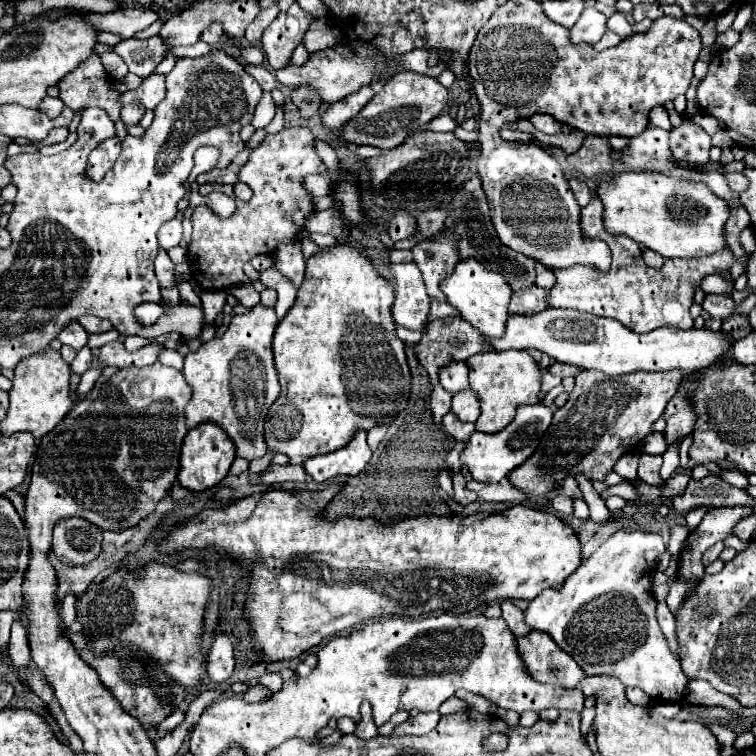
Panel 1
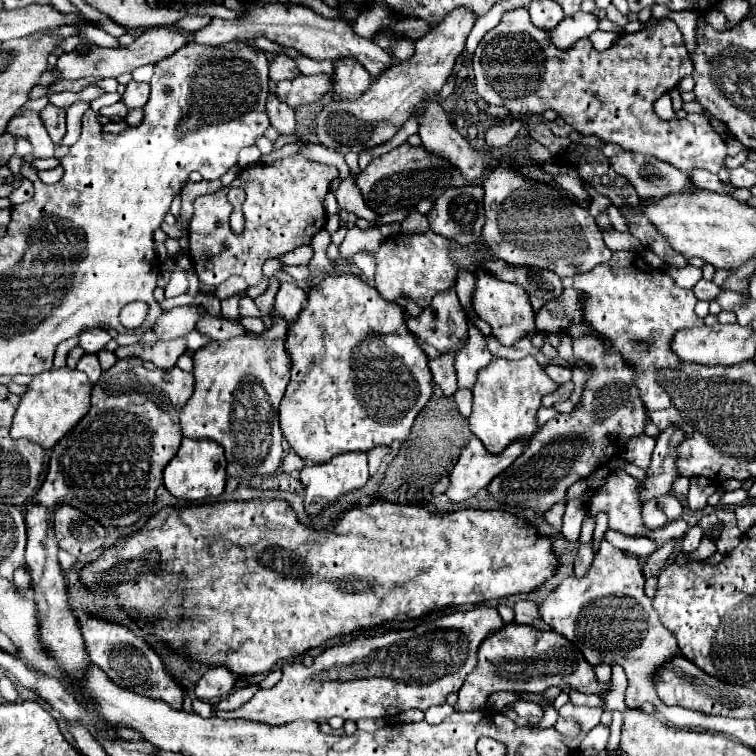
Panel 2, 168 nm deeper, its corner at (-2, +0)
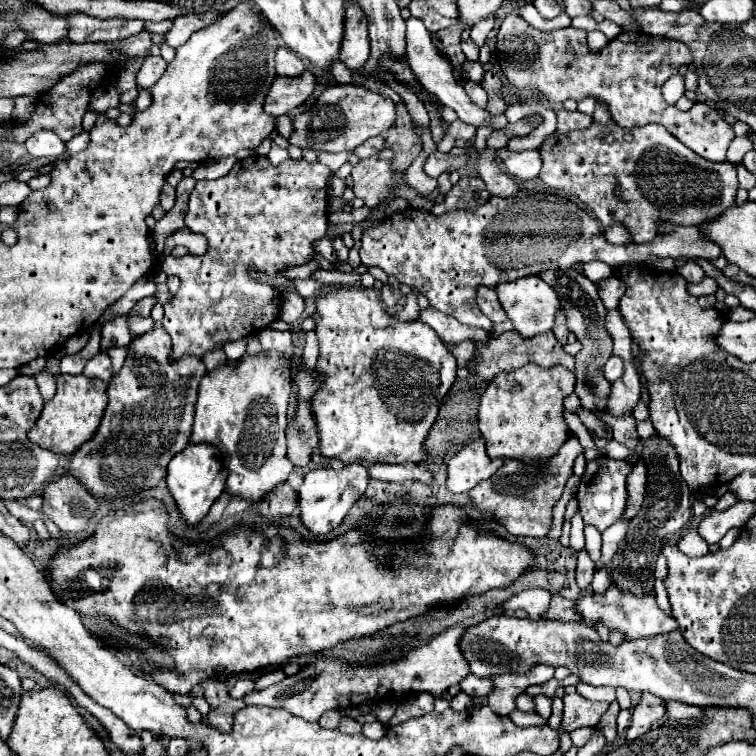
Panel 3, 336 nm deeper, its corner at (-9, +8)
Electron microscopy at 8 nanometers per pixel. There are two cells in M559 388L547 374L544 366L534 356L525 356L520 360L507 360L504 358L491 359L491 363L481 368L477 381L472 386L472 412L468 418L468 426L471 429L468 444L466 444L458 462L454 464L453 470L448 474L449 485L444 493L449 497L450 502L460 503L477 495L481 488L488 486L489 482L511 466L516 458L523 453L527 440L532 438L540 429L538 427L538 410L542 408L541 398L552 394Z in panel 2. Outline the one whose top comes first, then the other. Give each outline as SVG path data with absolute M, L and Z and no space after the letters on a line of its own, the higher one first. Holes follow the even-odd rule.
M528 355L515 361L494 357L490 364L479 370L477 381L472 386L472 412L468 418L468 426L472 435L481 440L487 452L491 454L500 454L515 441L532 438L540 429L538 427L538 410L542 408L541 398L552 394L557 388L559 388L559 384L549 377L545 367L540 366L534 356Z
M475 435L470 436L468 444L466 444L461 455L458 457L458 462L454 464L453 470L448 474L449 485L447 491L444 493L449 497L450 502L460 503L464 500L468 500L477 495L477 492L481 488L488 486L489 482L503 472L507 467L511 466L516 458L523 453L523 449L526 446L527 440L515 441L500 454L491 454L487 452L484 444L481 440L478 440Z

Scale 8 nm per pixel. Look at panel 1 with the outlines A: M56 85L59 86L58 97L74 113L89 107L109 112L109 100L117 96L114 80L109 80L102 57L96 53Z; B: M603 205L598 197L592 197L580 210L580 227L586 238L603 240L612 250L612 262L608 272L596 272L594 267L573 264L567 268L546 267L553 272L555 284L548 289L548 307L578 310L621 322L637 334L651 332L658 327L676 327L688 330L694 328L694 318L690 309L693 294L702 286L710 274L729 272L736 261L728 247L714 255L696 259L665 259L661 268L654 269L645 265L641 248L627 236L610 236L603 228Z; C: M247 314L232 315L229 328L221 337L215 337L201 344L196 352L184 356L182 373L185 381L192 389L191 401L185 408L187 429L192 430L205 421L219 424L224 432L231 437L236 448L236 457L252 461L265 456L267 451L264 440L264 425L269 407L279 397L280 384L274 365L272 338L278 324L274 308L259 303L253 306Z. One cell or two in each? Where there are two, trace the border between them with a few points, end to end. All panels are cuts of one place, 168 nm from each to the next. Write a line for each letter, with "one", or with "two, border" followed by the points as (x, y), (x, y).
A: one
B: one
C: one

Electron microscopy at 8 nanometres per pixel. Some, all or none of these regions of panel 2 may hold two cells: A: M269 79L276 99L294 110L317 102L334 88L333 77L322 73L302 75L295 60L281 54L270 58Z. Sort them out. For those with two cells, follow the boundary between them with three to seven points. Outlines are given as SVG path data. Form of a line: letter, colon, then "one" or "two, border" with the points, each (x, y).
A: two, border (301, 75), (299, 74), (291, 79), (282, 79), (273, 84)

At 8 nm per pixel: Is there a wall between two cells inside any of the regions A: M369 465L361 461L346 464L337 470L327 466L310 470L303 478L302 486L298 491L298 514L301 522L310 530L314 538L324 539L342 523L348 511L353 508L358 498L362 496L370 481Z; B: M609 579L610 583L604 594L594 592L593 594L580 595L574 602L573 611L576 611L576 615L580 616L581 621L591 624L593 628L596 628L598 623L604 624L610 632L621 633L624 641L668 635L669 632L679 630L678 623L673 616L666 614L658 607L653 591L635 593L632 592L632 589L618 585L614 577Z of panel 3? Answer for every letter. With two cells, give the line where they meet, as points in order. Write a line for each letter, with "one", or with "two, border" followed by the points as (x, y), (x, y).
A: one
B: one

